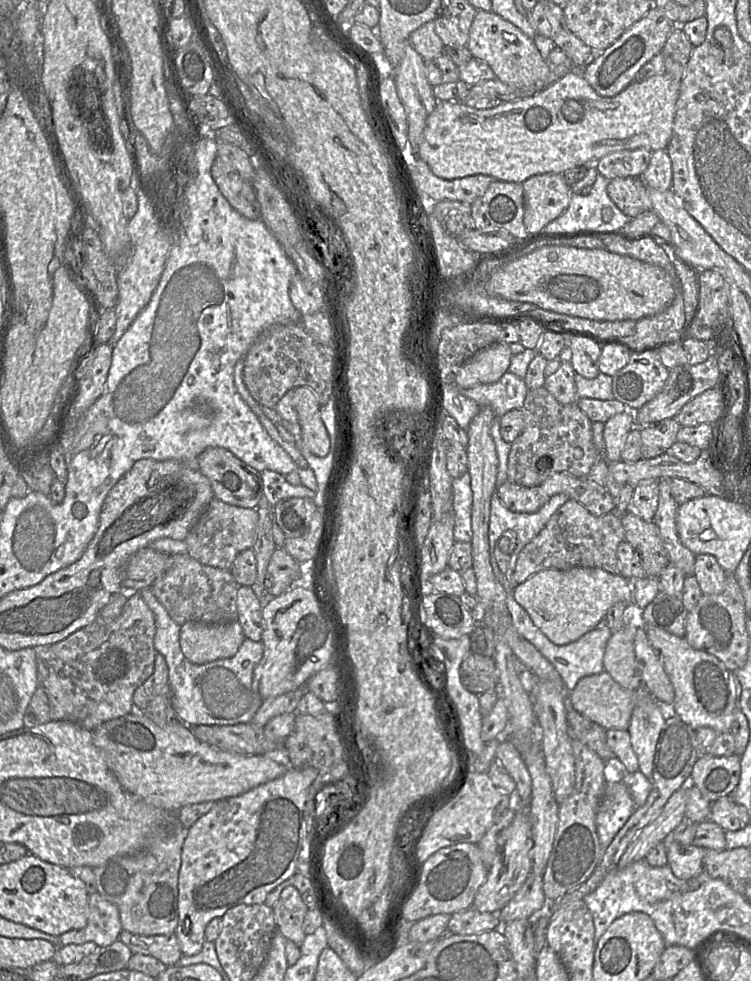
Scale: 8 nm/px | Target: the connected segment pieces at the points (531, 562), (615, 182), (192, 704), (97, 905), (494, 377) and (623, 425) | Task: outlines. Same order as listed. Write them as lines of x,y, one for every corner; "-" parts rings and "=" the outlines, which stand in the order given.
569,499
550,518
540,533
520,552
511,586
516,587
542,570
567,570
576,567
600,568
611,574
620,574
617,548
625,540
618,513
601,516
591,514
581,503
=
626,177
610,180
607,193
613,203
632,219
651,209
647,186
641,178
=
132,588
123,589
126,591
127,599
135,593
140,593
154,614
156,623
154,647
157,653
165,658
171,696
178,719
187,726
235,725
250,722
263,701
257,690
257,681
253,681
254,670
264,654
262,642
246,638
238,652
231,658
202,665
193,664
184,656
180,647
181,625
170,617
151,589
144,588
140,591
=
95,892
88,898
87,924
79,930
71,930
59,936
62,946
94,942
99,947
112,944
122,931
119,910
116,905
=
500,341
481,349
462,365
456,386
472,388
498,381
509,370
512,355
509,344
=
629,409
614,415
604,423
604,458
609,463
621,460
623,445
634,426
635,415
634,412

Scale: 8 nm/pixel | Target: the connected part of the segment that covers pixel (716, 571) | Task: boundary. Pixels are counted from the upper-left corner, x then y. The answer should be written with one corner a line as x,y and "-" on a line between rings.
712,555
696,556
694,576
703,594
718,595
725,589
727,573

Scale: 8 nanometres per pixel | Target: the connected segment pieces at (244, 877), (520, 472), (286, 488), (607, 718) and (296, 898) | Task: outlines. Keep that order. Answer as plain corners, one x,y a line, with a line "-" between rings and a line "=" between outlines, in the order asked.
288,767
278,778
241,795
216,801
207,813
187,829
178,877
178,925
174,932
183,956
193,956
202,950
205,929
210,920
221,918
237,905
264,903
274,888
297,872
303,841
305,838
309,839
308,825
304,820
304,806
309,787
318,774
319,770
314,767
=
543,386
529,389
521,409
524,428
511,443
509,481
524,487
534,487
558,472
587,477
594,463
603,457
593,442
592,421
577,402
561,404
=
264,470
261,473
263,493
266,502
275,506
279,501
287,498
311,498
315,492
303,485
293,486
286,481
285,476
272,470
=
606,671
581,678
567,696
567,702
573,710
605,730
628,730
637,701
638,691
620,686
=
287,886
272,909
276,929
300,947
306,936
302,925
308,907
299,891
294,886

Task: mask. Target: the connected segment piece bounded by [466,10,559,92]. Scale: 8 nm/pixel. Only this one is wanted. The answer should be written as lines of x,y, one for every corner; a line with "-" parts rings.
477,10
466,47
471,55
486,62
501,82
520,88
538,88
538,92
559,80
540,55
534,39
494,12

